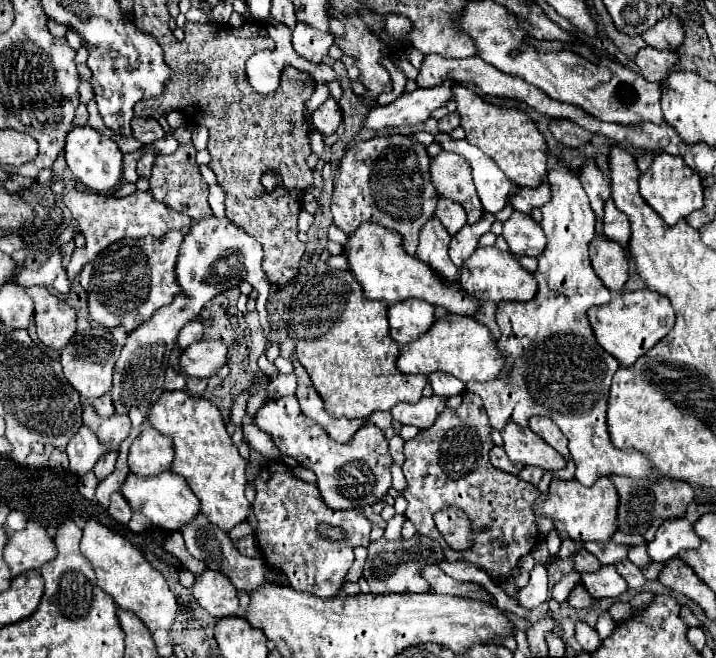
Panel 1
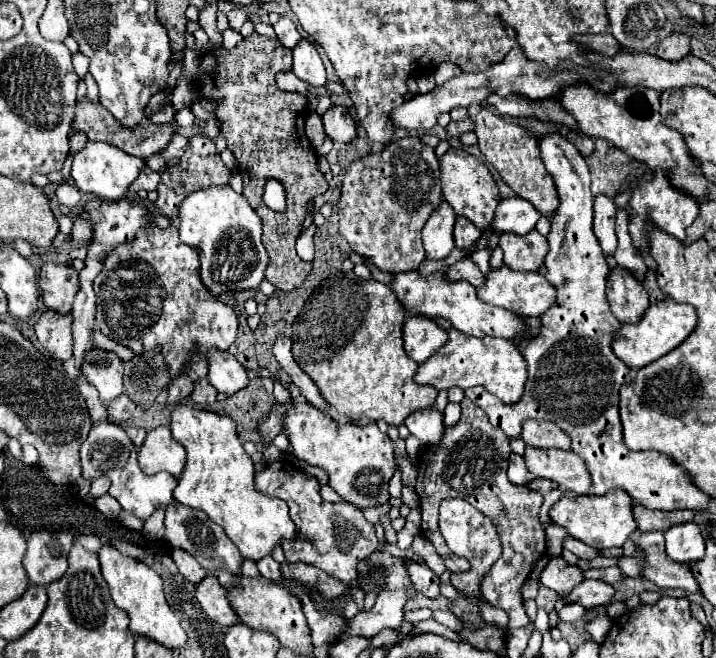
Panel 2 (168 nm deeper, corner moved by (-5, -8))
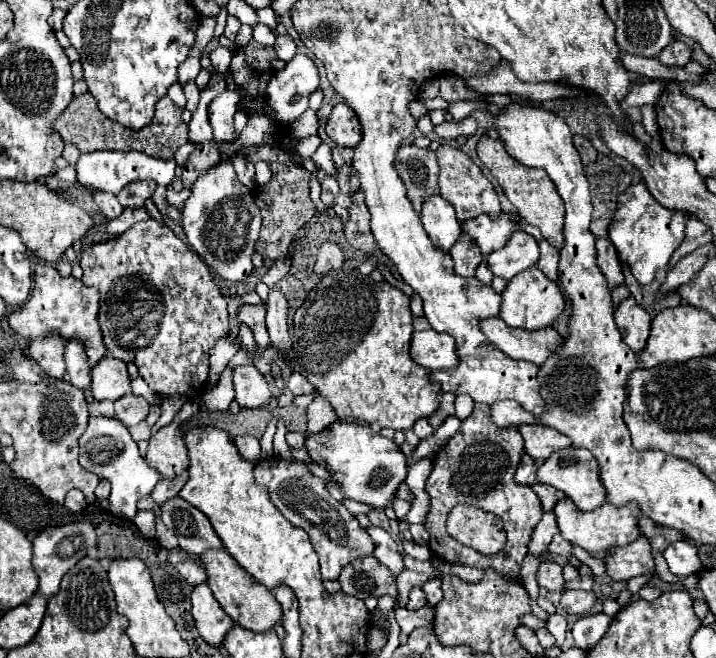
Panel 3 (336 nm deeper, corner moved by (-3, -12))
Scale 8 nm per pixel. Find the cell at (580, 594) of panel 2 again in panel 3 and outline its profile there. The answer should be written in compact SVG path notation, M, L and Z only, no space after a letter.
M566 590L560 604L568 614L586 614L596 604L596 594L586 590Z

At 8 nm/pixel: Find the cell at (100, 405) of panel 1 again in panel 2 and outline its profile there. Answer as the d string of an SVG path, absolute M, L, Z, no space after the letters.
M126 394L118 396L116 400L112 400L112 402L108 404L108 414L110 414L110 418L112 418L116 424L128 422L128 420L134 416L134 412L136 412L136 404L134 404L134 400L128 398Z

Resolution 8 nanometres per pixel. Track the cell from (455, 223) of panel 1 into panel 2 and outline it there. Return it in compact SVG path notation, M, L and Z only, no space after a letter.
M464 216L456 218L456 226L454 226L456 248L468 252L468 256L470 256L474 252L474 246L478 244L480 236L482 236L482 230L476 228L468 218L464 218Z

